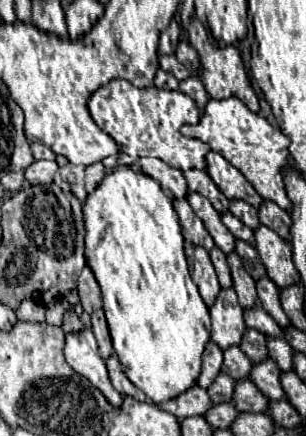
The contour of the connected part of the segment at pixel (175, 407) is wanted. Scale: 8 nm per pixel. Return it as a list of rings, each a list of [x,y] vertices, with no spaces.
[[[193,385],[191,389],[179,393],[177,397],[165,403],[157,403],[157,407],[173,413],[177,419],[183,419],[183,417],[193,417],[193,415],[203,415],[211,407],[211,399],[207,397],[205,389]]]

